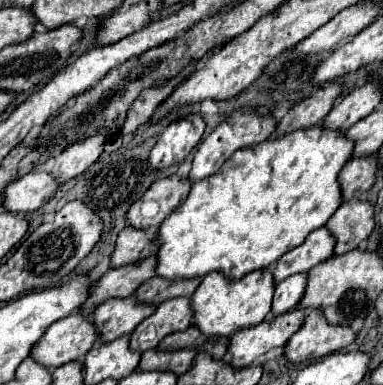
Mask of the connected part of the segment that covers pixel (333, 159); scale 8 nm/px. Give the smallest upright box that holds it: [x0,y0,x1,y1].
[156,123,354,279]

